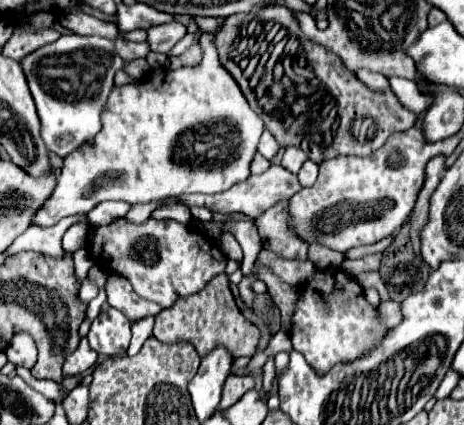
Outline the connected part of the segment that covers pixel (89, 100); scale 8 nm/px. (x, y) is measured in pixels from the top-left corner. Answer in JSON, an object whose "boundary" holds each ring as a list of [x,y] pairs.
{"boundary":[[[64,34],[56,42],[40,46],[24,56],[20,66],[42,122],[42,140],[46,148],[60,158],[66,158],[86,144],[94,144],[94,136],[102,130],[100,114],[114,88],[114,74],[118,70],[132,74],[134,78],[142,78],[151,70],[145,58],[126,64],[108,38],[78,34]]]}

